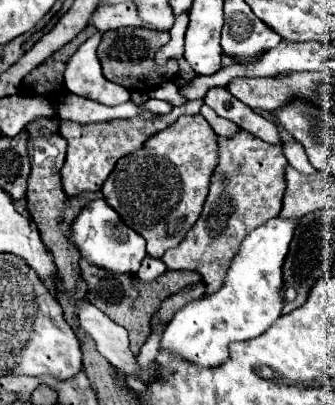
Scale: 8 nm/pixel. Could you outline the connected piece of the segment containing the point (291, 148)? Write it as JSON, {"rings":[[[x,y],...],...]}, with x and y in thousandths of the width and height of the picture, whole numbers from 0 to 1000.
{"rings":[[[848,351],[842,375],[848,375],[860,405],[878,410],[884,420],[896,420],[907,430],[943,430],[943,415],[931,415],[931,405],[919,405],[919,385],[896,351]]]}

